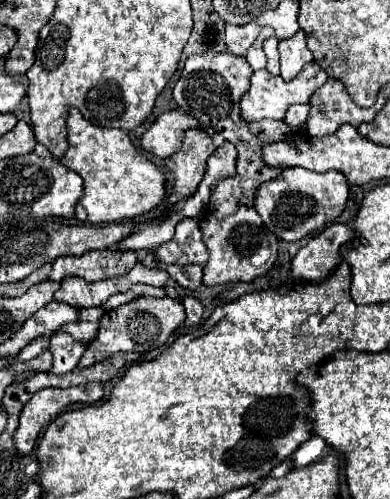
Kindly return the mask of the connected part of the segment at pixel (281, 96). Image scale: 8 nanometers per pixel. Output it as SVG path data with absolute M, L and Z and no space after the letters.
M314 60L308 62L308 64L300 70L300 74L298 74L294 80L290 80L290 82L286 82L286 80L282 80L282 78L278 78L278 76L270 76L268 70L258 70L258 72L252 74L250 90L242 96L242 102L240 102L242 118L248 120L248 122L258 122L258 120L264 120L264 118L284 120L284 114L286 114L288 106L292 106L292 104L296 104L296 102L298 102L298 104L308 102L310 94L312 94L316 88L320 88L320 86L326 82L326 78L328 78L326 70L324 70L318 62L314 62Z

